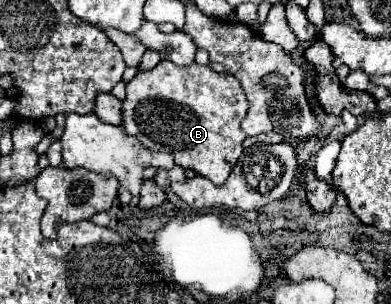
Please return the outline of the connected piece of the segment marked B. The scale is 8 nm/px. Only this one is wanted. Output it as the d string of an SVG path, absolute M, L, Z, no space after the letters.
M163 59L155 69L137 71L137 75L133 77L133 81L127 83L127 99L123 101L123 125L121 125L121 127L123 127L127 133L131 133L133 137L137 137L139 143L143 143L147 149L151 149L151 151L169 151L169 153L173 153L175 163L177 163L179 167L183 167L183 169L193 169L197 175L203 175L203 177L211 179L215 185L223 185L223 183L227 181L229 173L233 171L233 167L235 167L239 155L243 153L241 143L243 143L243 139L245 139L245 133L241 131L241 121L243 121L245 113L247 113L247 107L249 107L249 103L247 103L247 97L245 97L245 93L243 93L243 89L241 89L241 83L237 81L237 77L225 75L225 73L217 73L217 71L213 71L211 67L203 67L203 65L197 65L197 63L191 65L191 67L187 67L187 69L183 69L183 67L175 65L173 61Z

